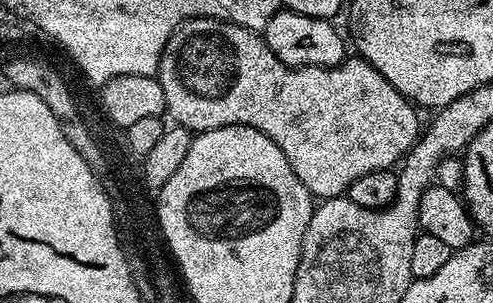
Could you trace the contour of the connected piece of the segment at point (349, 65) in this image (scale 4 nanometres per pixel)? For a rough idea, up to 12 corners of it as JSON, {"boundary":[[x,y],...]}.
{"boundary":[[184,20],[156,78],[191,133],[251,127],[318,201],[401,164],[415,104],[365,59],[289,67]]}

